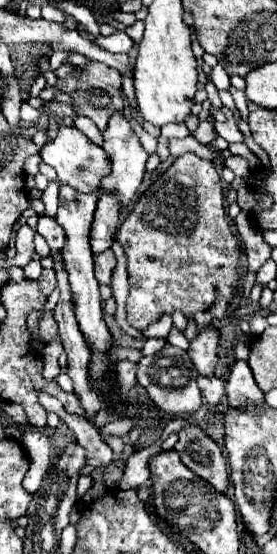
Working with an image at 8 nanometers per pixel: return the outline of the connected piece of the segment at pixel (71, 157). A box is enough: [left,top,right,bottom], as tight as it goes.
[41,125,105,191]

